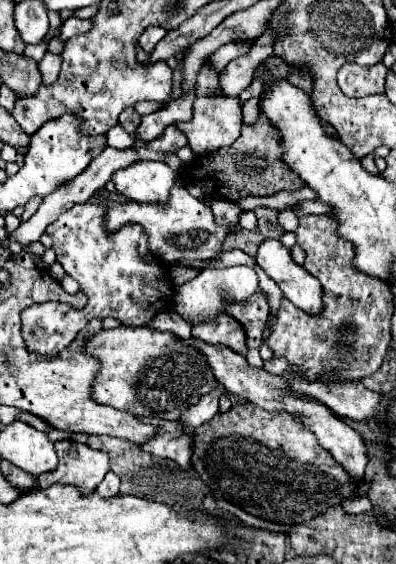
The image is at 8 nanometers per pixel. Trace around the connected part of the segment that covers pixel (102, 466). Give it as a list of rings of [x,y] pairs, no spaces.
[[[60,440],[54,444],[58,454],[58,468],[38,476],[38,488],[46,490],[52,484],[76,486],[82,496],[90,494],[104,474],[110,470],[110,460],[106,452],[92,450],[86,444],[76,444],[70,440]]]

